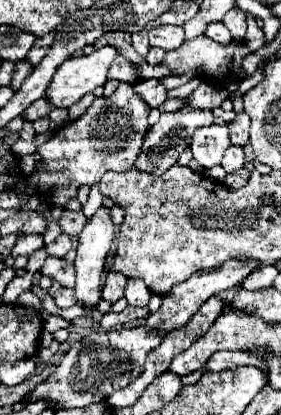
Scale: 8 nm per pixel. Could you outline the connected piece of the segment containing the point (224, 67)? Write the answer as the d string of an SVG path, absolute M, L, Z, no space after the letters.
M200 35L192 41L186 41L174 51L168 51L166 57L162 59L162 67L170 69L172 75L184 75L194 71L200 81L218 81L222 85L232 85L248 79L248 75L242 69L244 57L250 55L248 43L246 41L230 41L230 43L216 43L214 39L208 39L206 35Z

